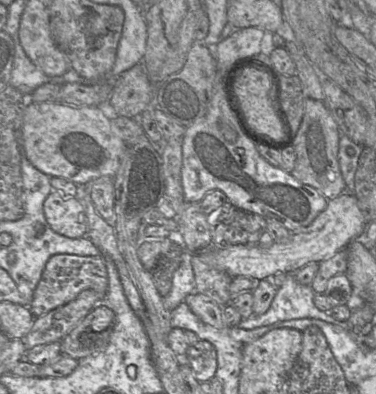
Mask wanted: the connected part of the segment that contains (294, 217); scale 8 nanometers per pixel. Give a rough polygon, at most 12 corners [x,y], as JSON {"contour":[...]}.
{"contour":[[265,31],[208,45],[206,115],[186,128],[187,202],[217,189],[236,209],[309,226],[328,199],[259,154],[221,83],[261,52]]}

